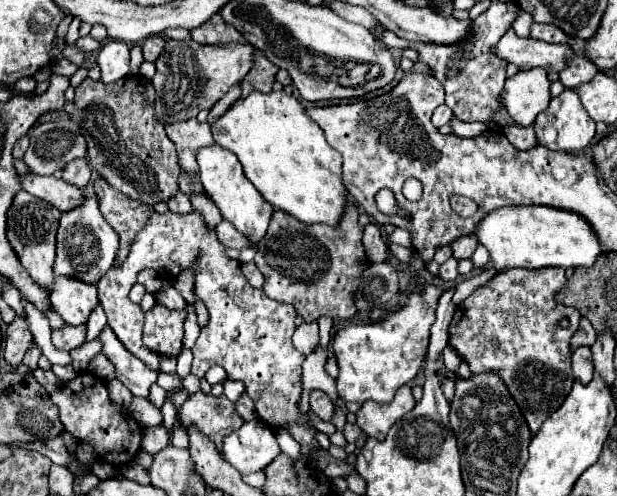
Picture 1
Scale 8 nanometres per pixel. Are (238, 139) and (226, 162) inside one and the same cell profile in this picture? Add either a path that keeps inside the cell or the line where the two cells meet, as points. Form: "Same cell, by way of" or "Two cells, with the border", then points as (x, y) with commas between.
Two cells, with the border (214, 143), (235, 154), (239, 159), (240, 165), (242, 165), (243, 172), (248, 181), (261, 193), (264, 201), (269, 202), (274, 209)

